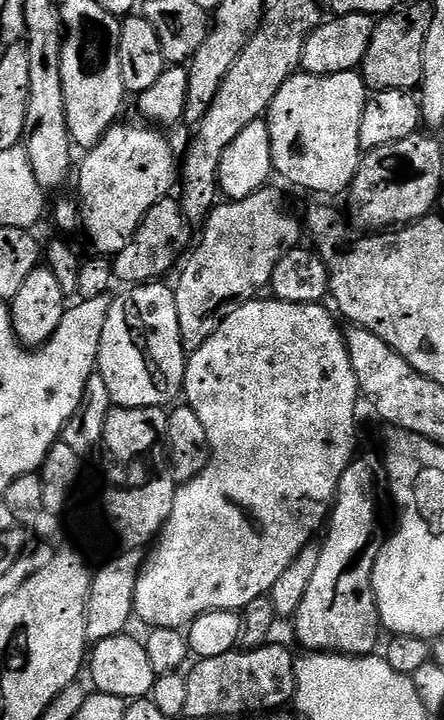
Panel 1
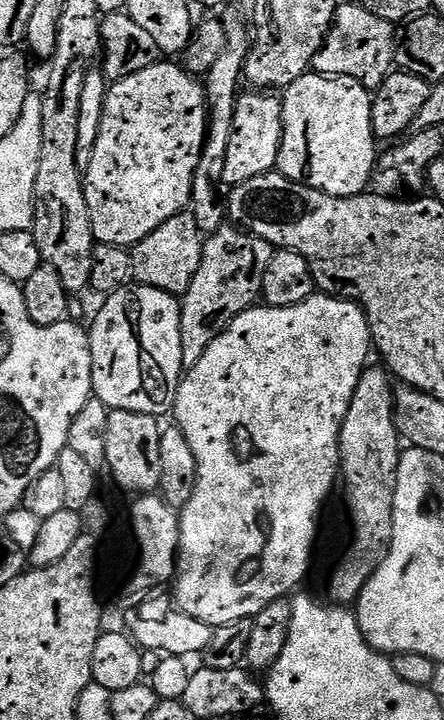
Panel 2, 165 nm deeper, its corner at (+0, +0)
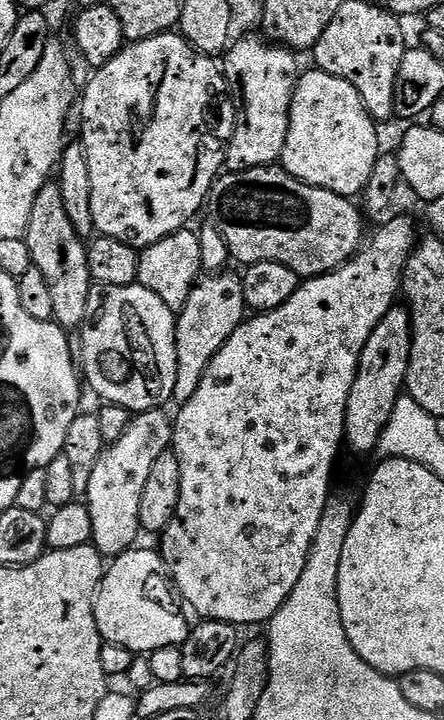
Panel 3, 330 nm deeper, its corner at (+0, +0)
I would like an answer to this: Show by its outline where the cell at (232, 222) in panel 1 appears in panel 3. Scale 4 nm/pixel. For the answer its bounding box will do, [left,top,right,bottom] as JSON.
[173,270,246,405]

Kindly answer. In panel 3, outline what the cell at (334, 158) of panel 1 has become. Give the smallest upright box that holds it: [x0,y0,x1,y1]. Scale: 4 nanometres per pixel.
[282,70,382,198]

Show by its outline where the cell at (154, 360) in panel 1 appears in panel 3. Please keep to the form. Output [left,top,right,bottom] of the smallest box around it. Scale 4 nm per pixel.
[80,283,177,414]

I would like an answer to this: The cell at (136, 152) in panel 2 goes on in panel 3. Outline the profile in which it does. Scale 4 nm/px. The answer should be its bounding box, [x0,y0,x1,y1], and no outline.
[78,31,238,250]

